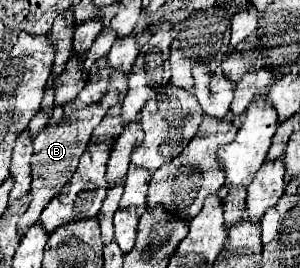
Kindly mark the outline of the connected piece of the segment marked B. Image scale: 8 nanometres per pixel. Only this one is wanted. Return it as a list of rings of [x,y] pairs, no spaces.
[[[109,87],[105,91],[105,97],[103,97],[101,103],[89,105],[87,109],[73,113],[69,119],[63,117],[59,121],[49,121],[49,125],[35,137],[35,141],[33,141],[35,151],[33,151],[33,157],[31,157],[31,177],[33,177],[31,189],[29,189],[31,201],[29,201],[27,211],[19,219],[19,233],[21,235],[25,235],[25,231],[33,223],[37,223],[37,217],[41,215],[41,209],[45,209],[45,201],[49,201],[49,197],[53,197],[53,193],[59,193],[63,189],[63,185],[69,183],[69,177],[73,177],[73,173],[79,165],[79,157],[83,155],[83,151],[89,145],[89,137],[91,137],[93,129],[99,125],[99,121],[107,113],[107,109],[117,103],[117,95],[119,95],[119,91]]]

